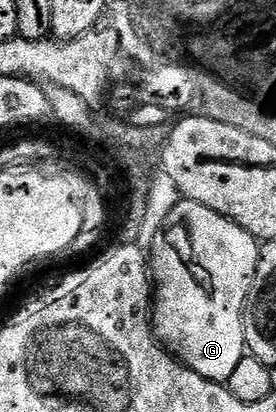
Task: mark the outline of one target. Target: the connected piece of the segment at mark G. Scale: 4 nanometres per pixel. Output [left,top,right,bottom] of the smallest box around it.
[151,199,258,382]

